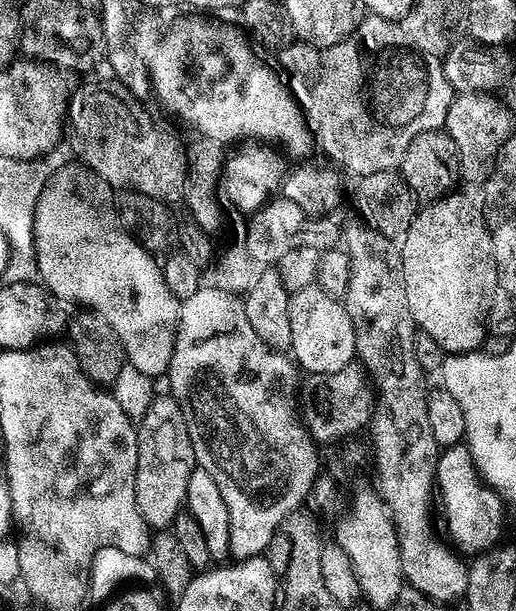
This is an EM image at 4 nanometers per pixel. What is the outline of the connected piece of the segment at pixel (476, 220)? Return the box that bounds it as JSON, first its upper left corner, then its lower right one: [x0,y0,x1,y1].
[401,194,500,354]

